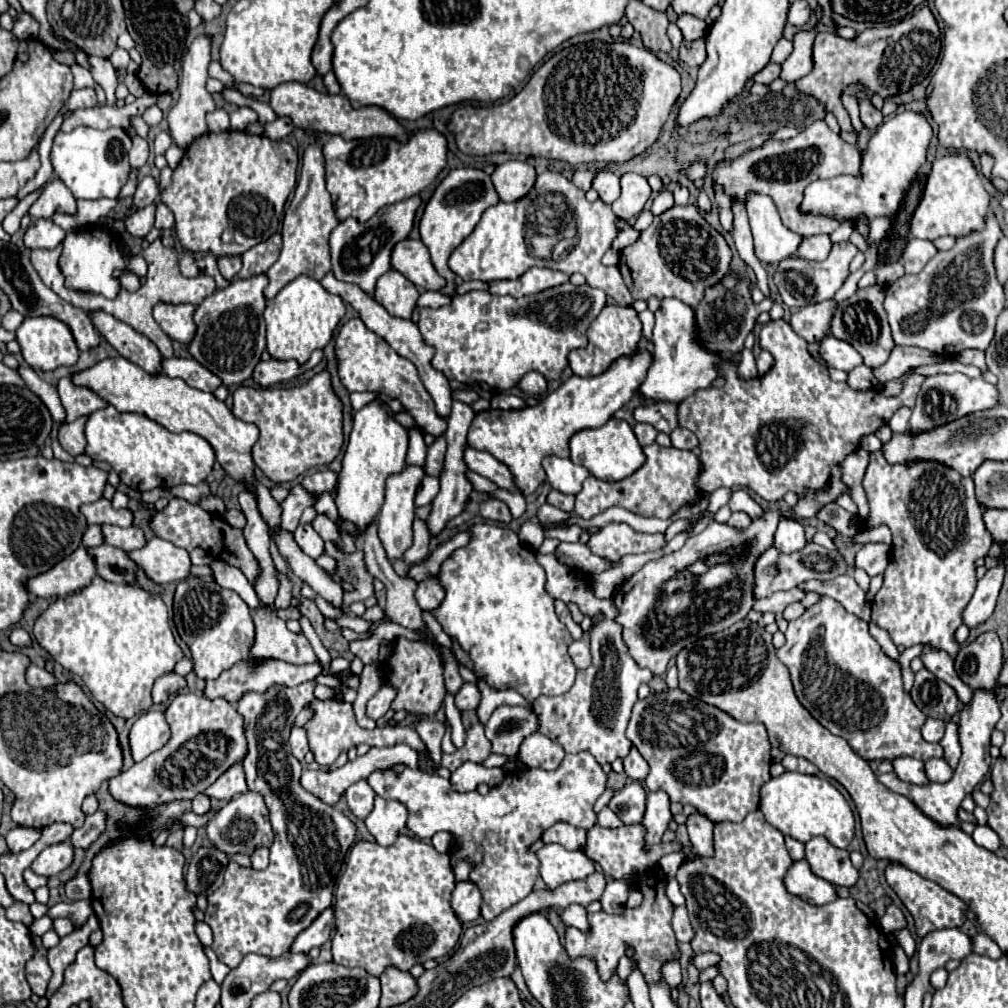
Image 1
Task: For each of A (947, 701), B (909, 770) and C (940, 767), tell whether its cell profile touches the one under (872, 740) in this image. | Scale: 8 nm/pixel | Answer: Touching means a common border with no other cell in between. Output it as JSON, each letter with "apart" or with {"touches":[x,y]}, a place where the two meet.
{"A":{"touches":[917,706]},"B":{"touches":[909,756]},"C":{"touches":[934,757]}}

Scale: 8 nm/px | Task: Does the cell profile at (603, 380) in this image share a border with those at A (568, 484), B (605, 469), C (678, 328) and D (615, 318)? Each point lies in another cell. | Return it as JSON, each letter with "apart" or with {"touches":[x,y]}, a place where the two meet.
{"A":{"touches":[547,456]},"B":{"touches":[585,428]},"C":{"touches":[647,371]},"D":{"touches":[608,367]}}

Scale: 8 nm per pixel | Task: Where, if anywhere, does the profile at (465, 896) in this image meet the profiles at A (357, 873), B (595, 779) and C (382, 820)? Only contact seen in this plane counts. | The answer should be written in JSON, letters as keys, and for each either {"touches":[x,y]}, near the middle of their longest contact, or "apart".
{"A":{"touches":[452,907]},"B":{"touches":[479,891]},"C":"apart"}

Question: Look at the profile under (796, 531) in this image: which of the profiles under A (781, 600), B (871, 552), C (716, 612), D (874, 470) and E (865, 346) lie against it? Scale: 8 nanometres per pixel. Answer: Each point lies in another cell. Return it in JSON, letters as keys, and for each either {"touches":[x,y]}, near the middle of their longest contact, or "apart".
{"A":"apart","B":"apart","C":{"touches":[776,529]},"D":"apart","E":"apart"}

